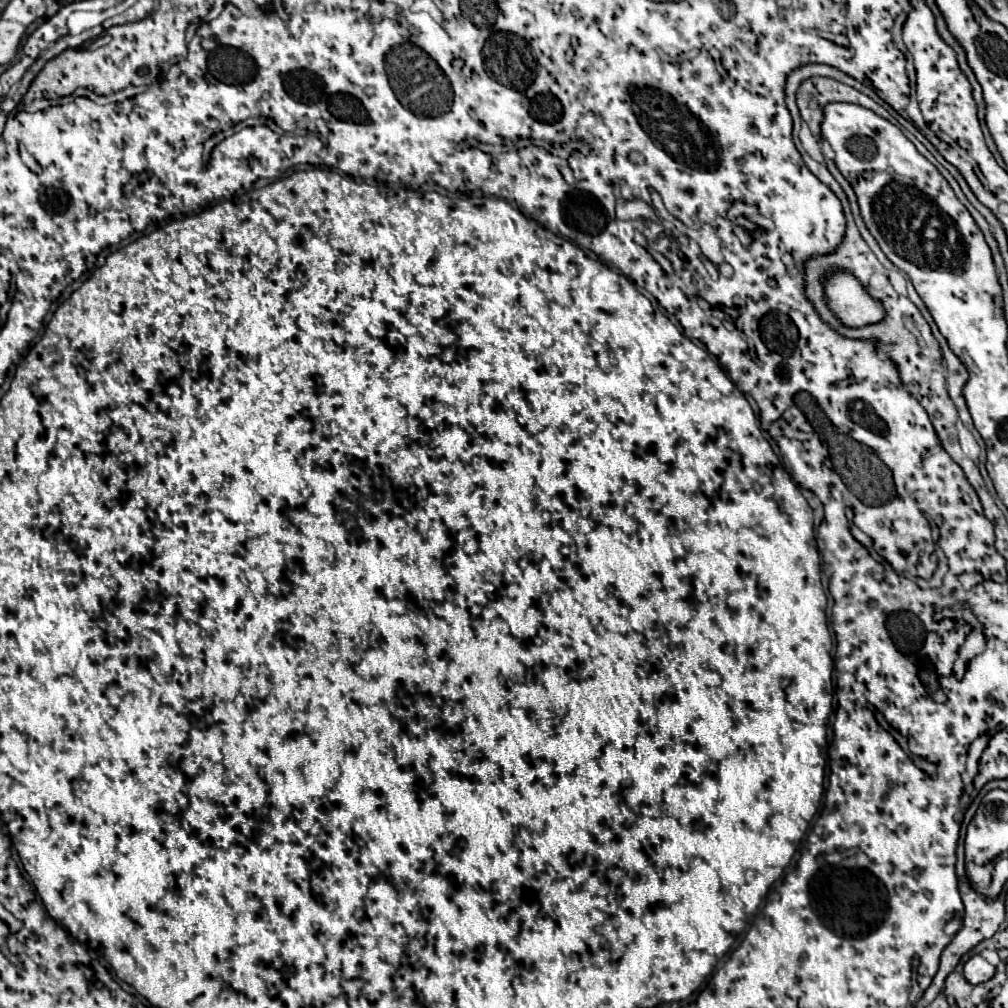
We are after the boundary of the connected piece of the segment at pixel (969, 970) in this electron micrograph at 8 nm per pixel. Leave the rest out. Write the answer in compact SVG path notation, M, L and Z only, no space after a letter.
M972 956L966 964L964 964L964 978L970 984L982 984L988 982L994 976L994 966L990 962L986 962L982 956Z

